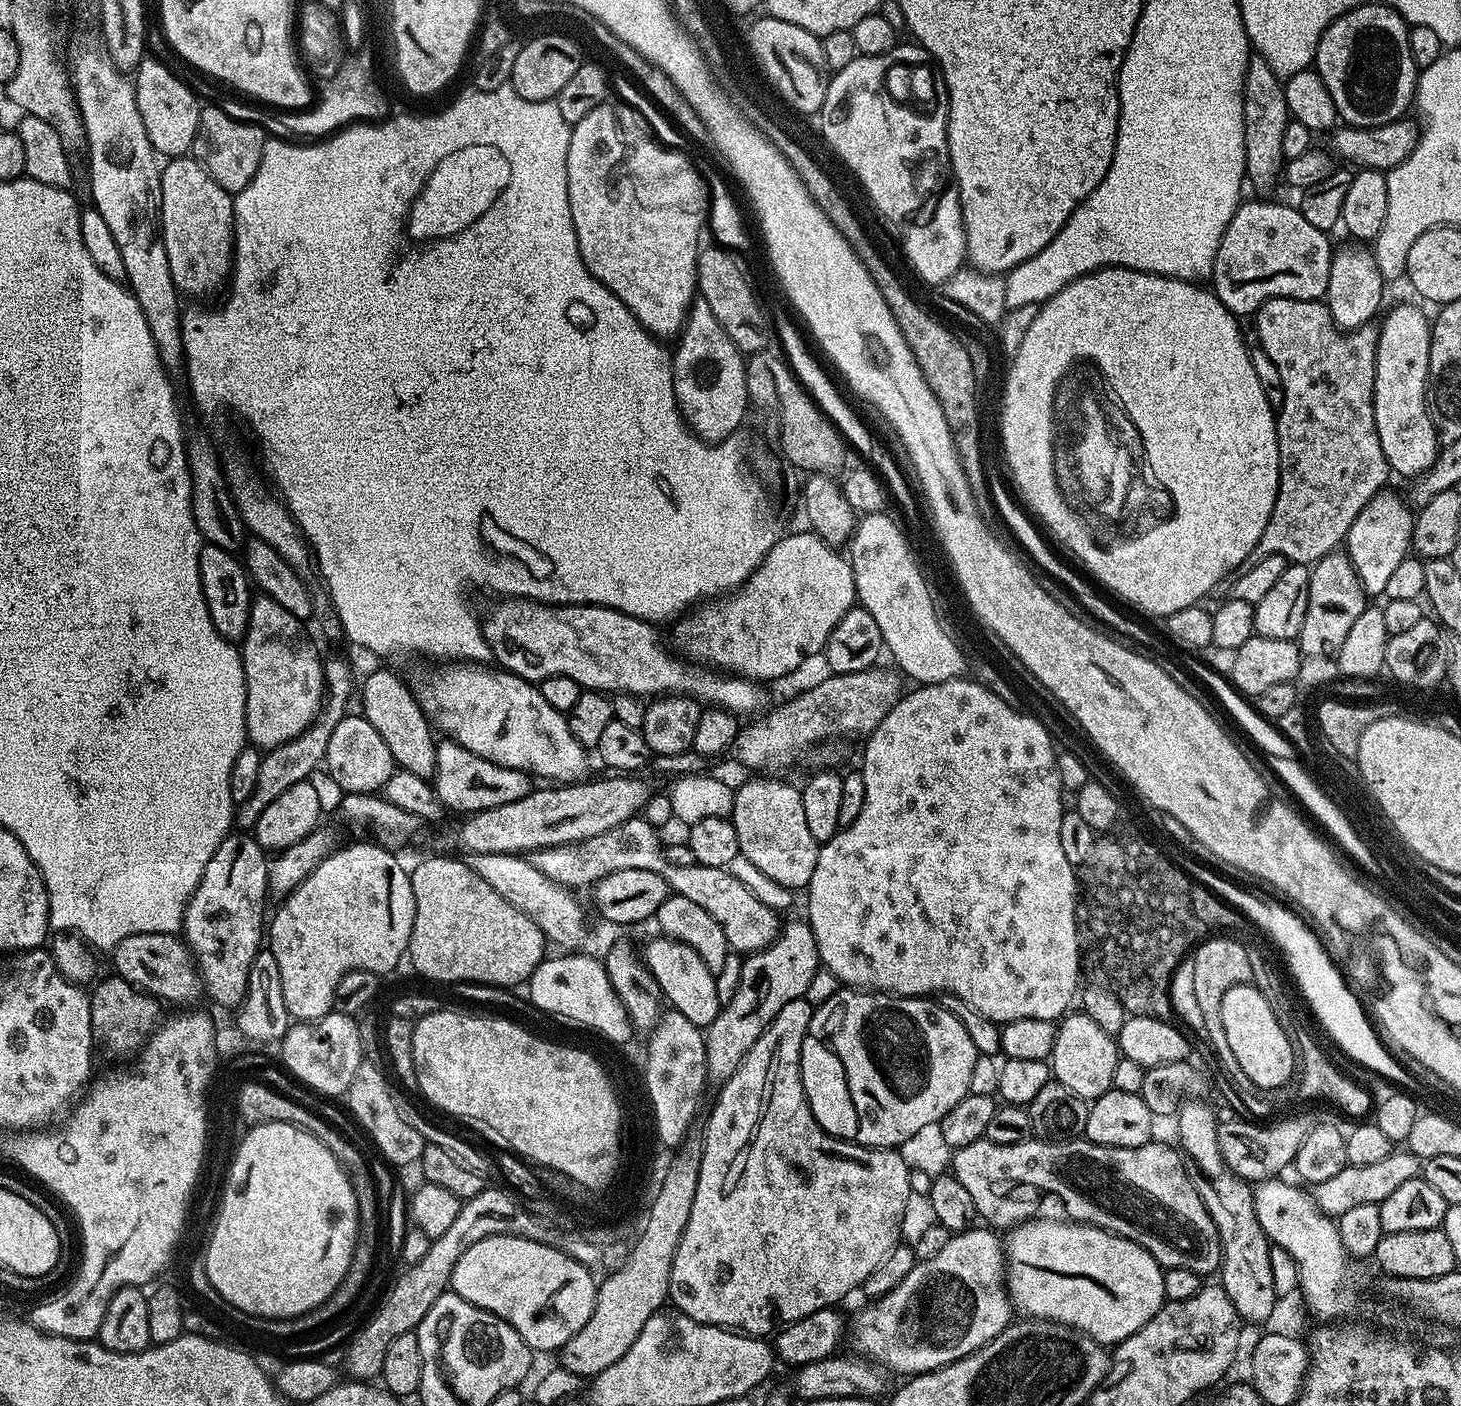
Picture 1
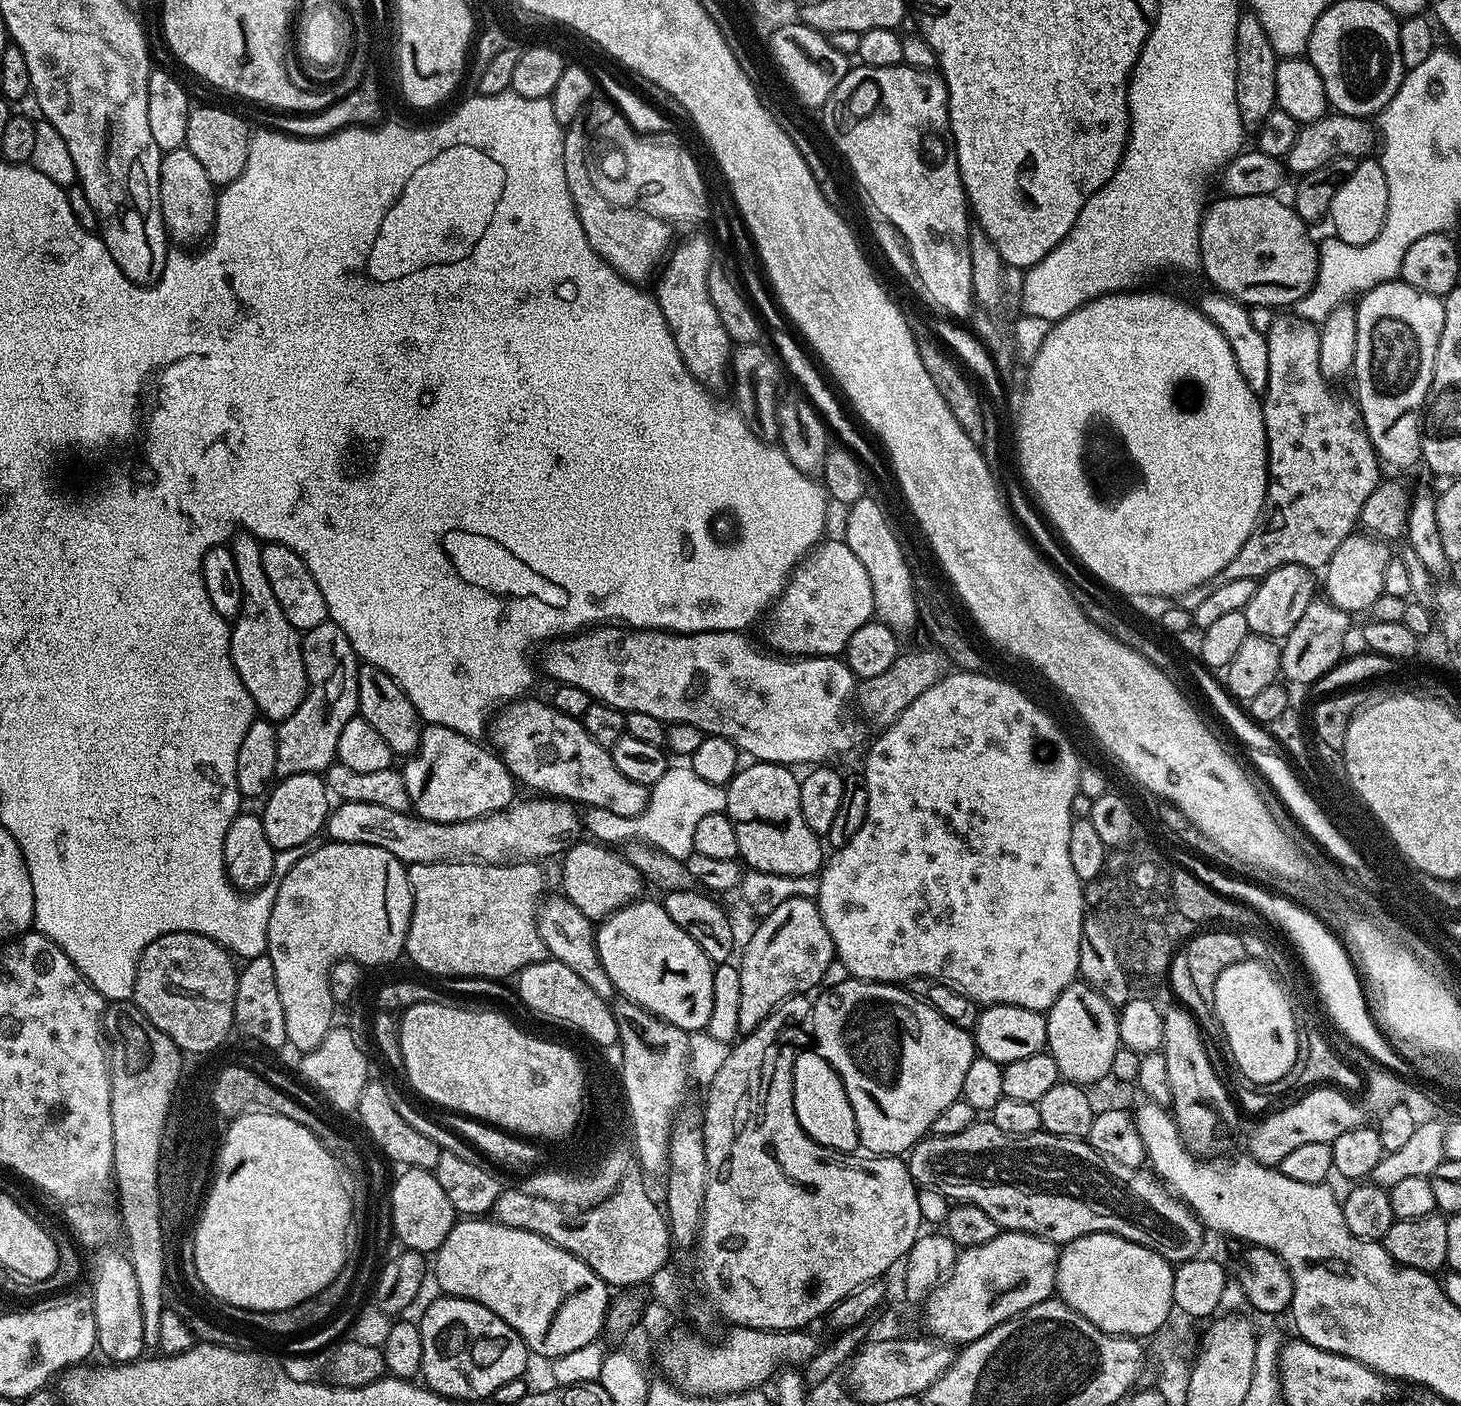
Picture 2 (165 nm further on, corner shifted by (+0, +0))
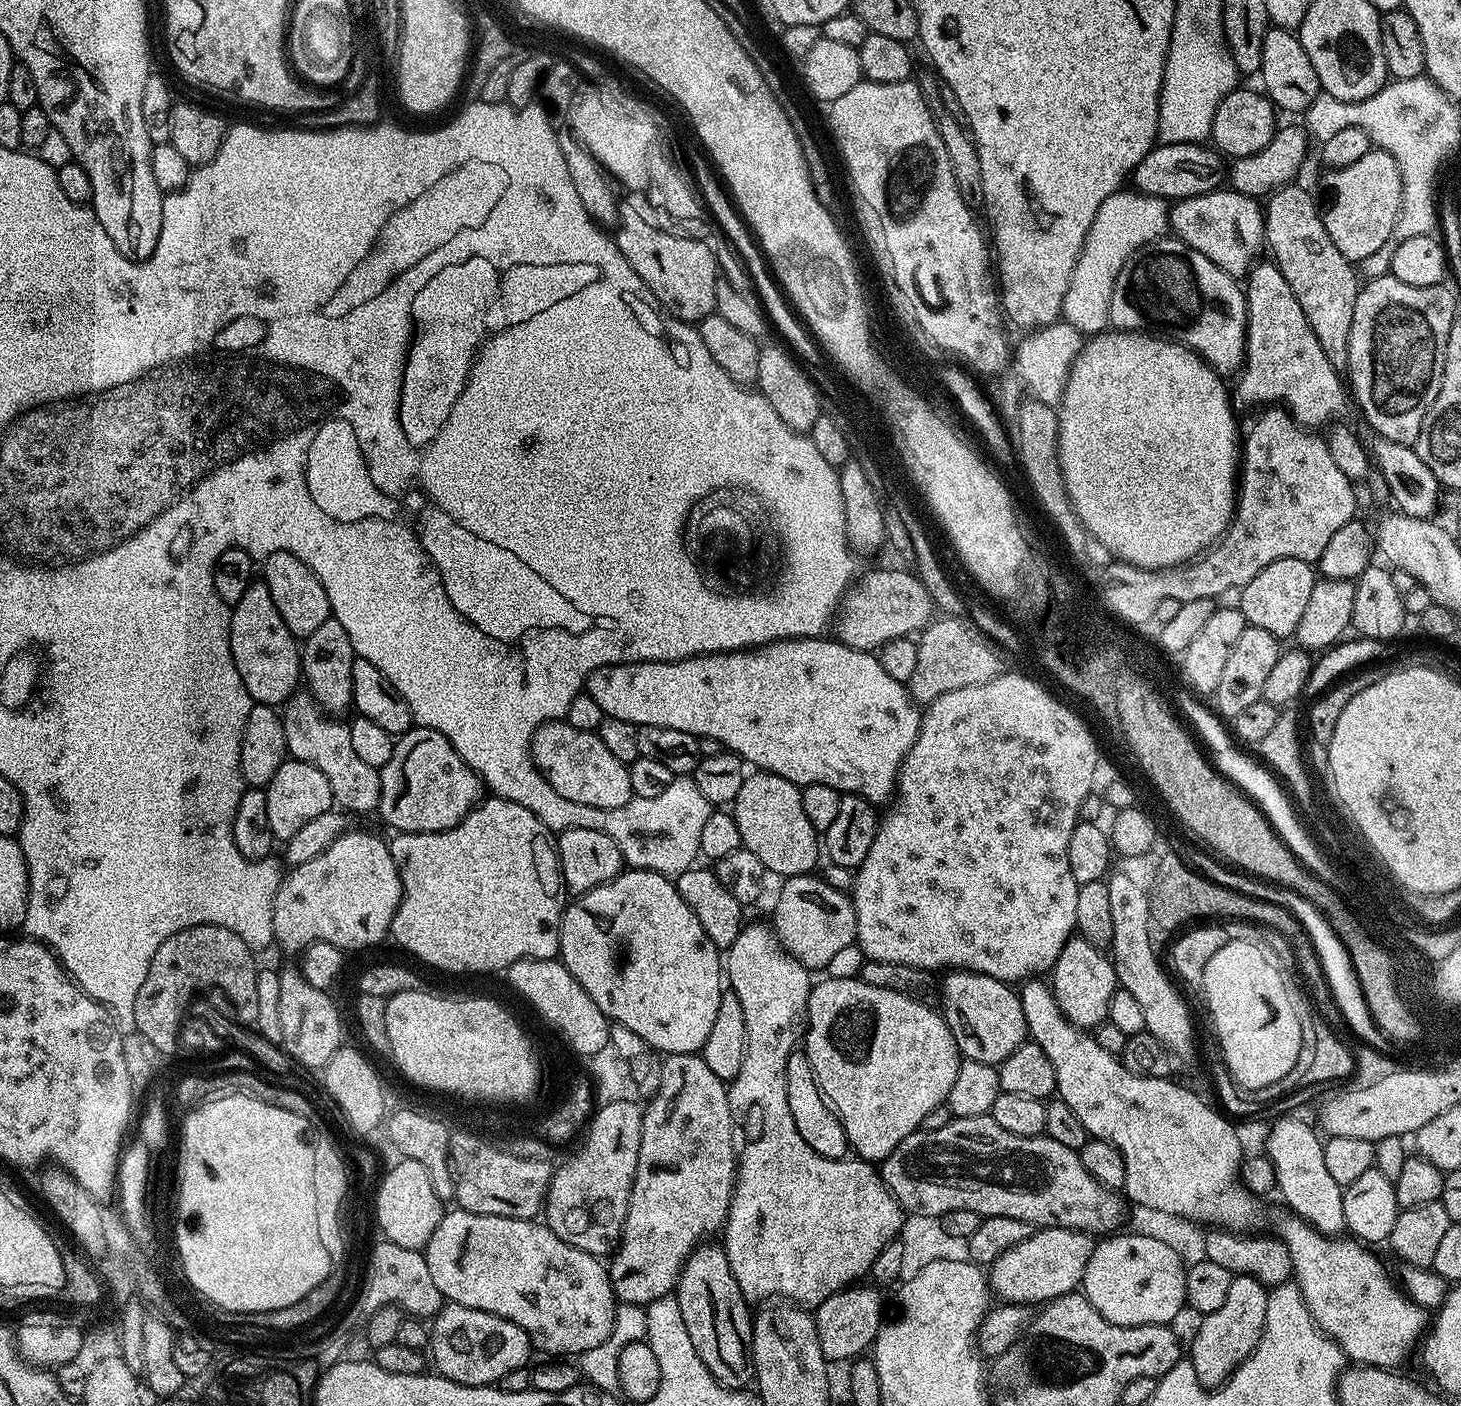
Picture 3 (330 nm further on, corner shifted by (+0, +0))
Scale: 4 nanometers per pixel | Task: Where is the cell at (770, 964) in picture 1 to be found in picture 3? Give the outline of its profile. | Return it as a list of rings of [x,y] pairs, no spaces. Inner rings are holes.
[[[816,874],[787,877],[782,898],[770,913],[770,924],[776,933],[777,944],[809,970],[827,969],[830,958],[839,952],[847,952],[856,939],[851,895],[835,889]]]

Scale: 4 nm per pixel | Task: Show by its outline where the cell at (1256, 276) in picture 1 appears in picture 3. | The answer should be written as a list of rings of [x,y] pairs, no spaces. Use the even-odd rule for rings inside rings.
[[[1217,190],[1177,200],[1171,205],[1168,214],[1168,223],[1175,239],[1198,250],[1198,254],[1206,254],[1214,266],[1237,278],[1247,277],[1260,247],[1265,247],[1264,219],[1265,209],[1257,197],[1231,190]]]

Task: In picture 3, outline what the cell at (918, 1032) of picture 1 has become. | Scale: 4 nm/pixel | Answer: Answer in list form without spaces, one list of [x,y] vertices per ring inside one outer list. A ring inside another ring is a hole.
[[[858,978],[813,983],[808,999],[808,1019],[802,1036],[802,1049],[808,1056],[817,1086],[831,1111],[844,1127],[849,1149],[859,1159],[882,1162],[912,1132],[923,1125],[926,1114],[947,1101],[954,1078],[960,1069],[960,1047],[950,1034],[943,1015],[914,996],[903,996],[894,990],[866,986]]]

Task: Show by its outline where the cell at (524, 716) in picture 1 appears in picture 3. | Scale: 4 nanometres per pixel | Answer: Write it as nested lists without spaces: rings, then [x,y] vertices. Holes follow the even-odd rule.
[[[549,720],[534,734],[532,760],[547,776],[550,786],[554,786],[562,798],[570,798],[570,802],[591,808],[623,810],[634,799],[629,765],[618,762],[618,758],[614,758],[614,754],[602,746],[597,733],[574,730],[574,726],[564,720]]]

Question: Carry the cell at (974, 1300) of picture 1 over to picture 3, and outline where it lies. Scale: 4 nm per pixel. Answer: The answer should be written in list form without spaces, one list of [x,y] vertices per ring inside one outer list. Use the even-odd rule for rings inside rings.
[[[1041,1228],[1026,1242],[1018,1242],[990,1266],[987,1273],[991,1291],[1012,1306],[1043,1306],[1048,1301],[1075,1292],[1084,1283],[1086,1262],[1090,1262],[1093,1237],[1086,1232],[1065,1228]]]

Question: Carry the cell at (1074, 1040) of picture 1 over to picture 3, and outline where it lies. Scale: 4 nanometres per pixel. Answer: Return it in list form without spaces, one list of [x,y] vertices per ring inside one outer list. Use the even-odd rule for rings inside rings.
[[[1076,934],[1066,942],[1066,946],[1062,946],[1062,954],[1058,954],[1058,962],[1050,973],[1050,987],[1056,996],[1060,1013],[1071,1024],[1085,1030],[1095,1030],[1099,1024],[1107,1021],[1110,998],[1118,985],[1111,959],[1083,936]]]

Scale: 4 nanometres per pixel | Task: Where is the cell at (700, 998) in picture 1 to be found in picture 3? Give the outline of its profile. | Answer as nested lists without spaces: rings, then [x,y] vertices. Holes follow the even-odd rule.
[[[641,868],[621,871],[610,882],[598,886],[589,892],[579,893],[573,904],[569,903],[564,910],[564,917],[560,920],[560,954],[559,959],[574,974],[574,978],[594,998],[594,1006],[602,1010],[602,1014],[607,1016],[612,1024],[621,1024],[629,1030],[634,1030],[638,1038],[646,1038],[646,1042],[651,1048],[656,1049],[661,1054],[673,1056],[674,1054],[686,1054],[687,1052],[696,1054],[703,1049],[706,1038],[710,1038],[710,1030],[714,1027],[714,1017],[718,1015],[718,1002],[722,991],[722,952],[714,942],[702,930],[702,922],[694,918],[694,910],[686,906],[682,894],[678,894],[675,883],[669,877],[657,872],[647,872]]]

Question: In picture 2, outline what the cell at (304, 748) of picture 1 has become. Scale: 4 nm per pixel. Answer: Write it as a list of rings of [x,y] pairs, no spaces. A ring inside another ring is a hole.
[[[325,622],[303,633],[300,649],[304,659],[304,669],[308,675],[308,690],[304,693],[304,700],[298,706],[298,710],[290,714],[290,718],[276,724],[276,737],[278,738],[276,775],[280,778],[307,772],[320,774],[329,768],[336,760],[338,738],[346,727],[346,722],[350,722],[358,714],[360,706],[358,698],[360,664],[356,651],[350,646],[350,638],[346,638],[346,634],[337,624]]]

